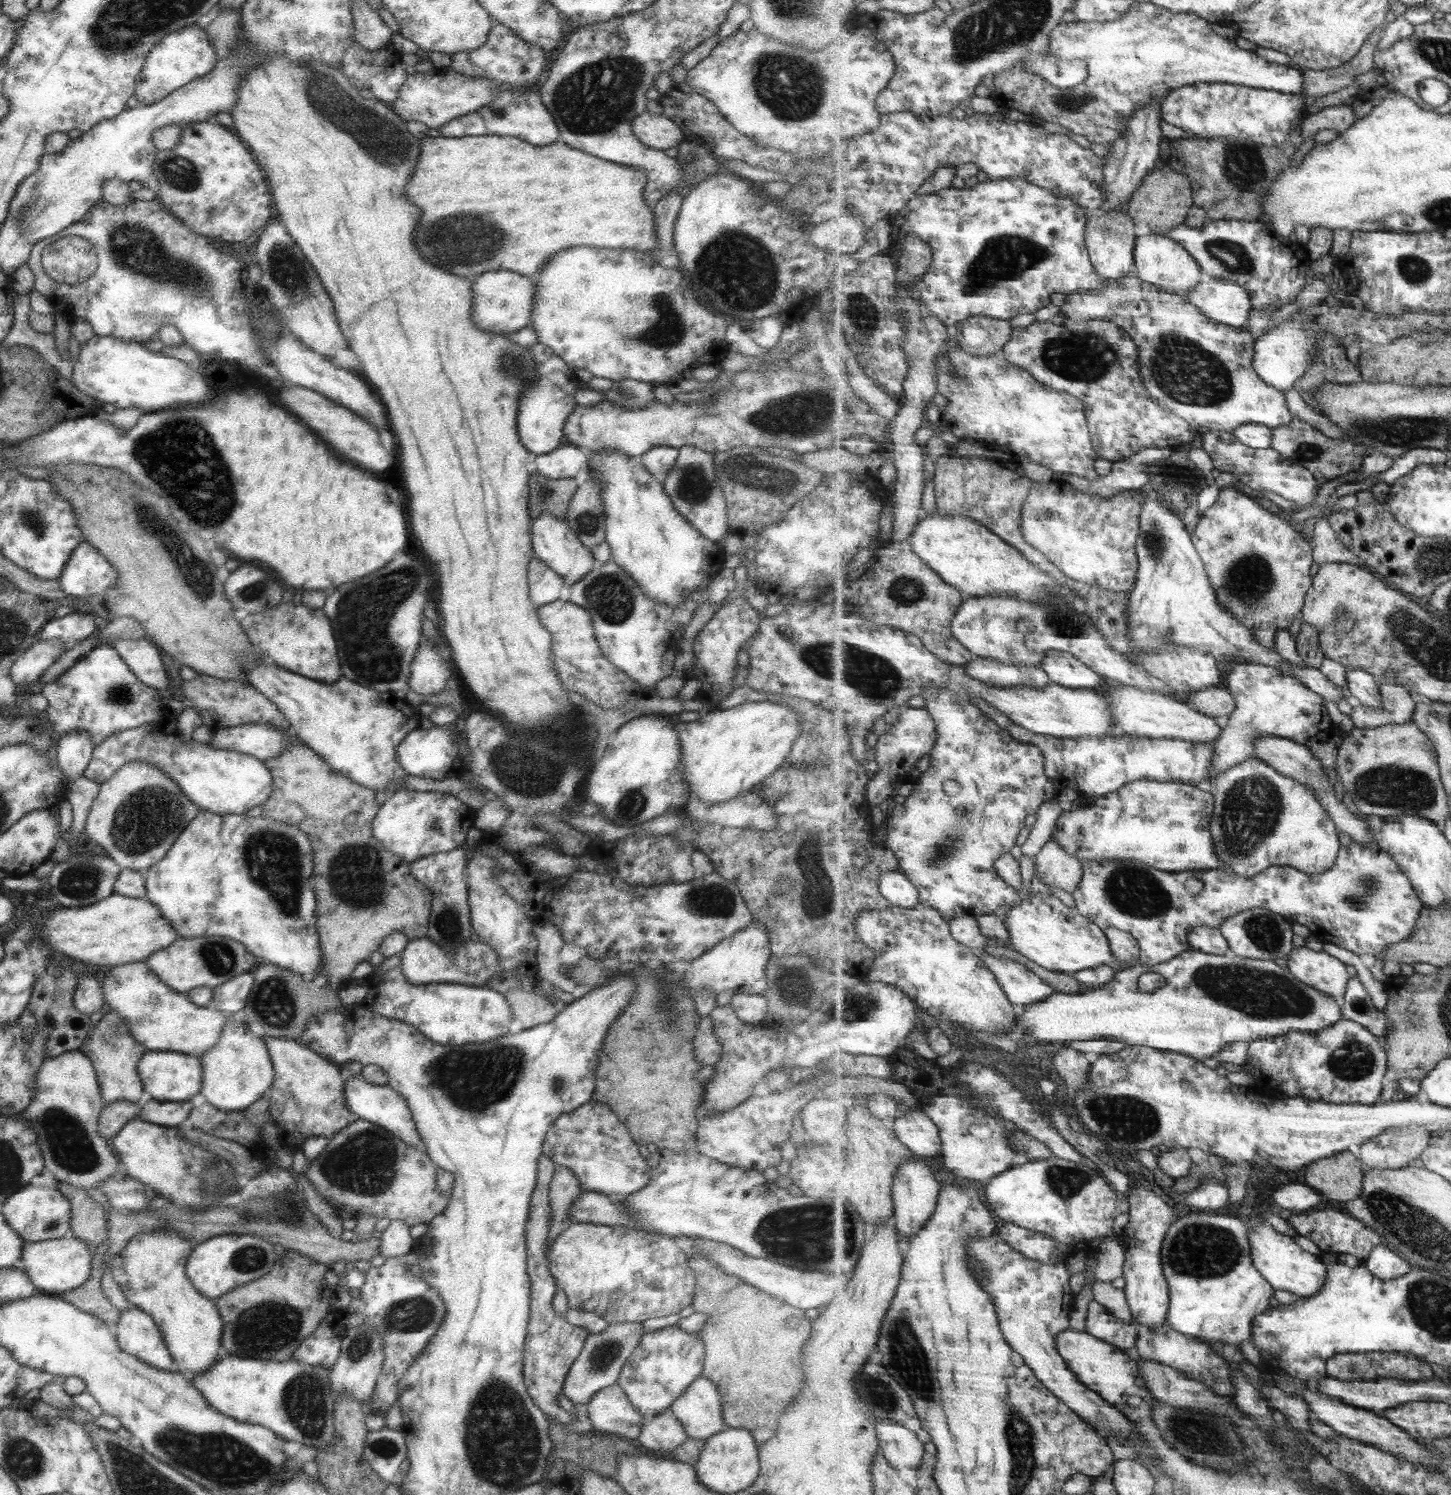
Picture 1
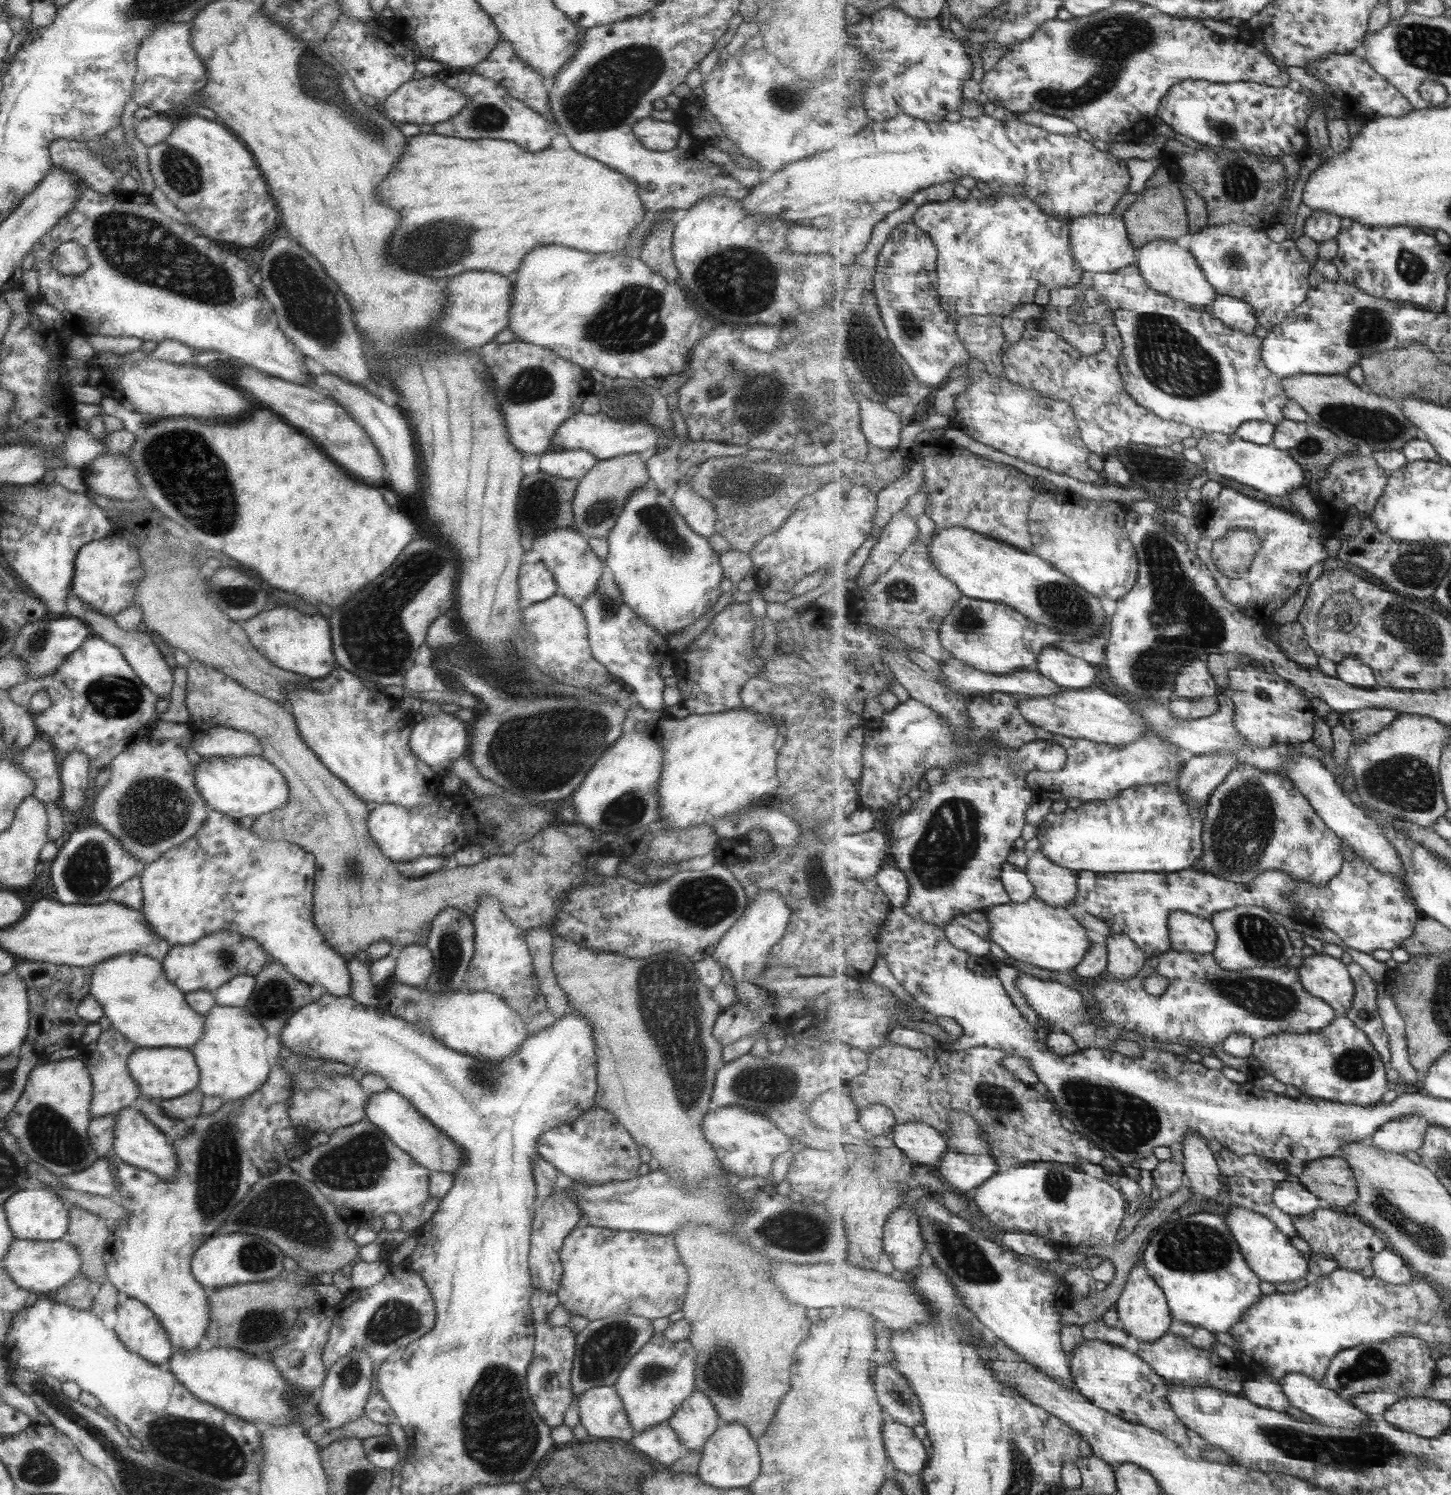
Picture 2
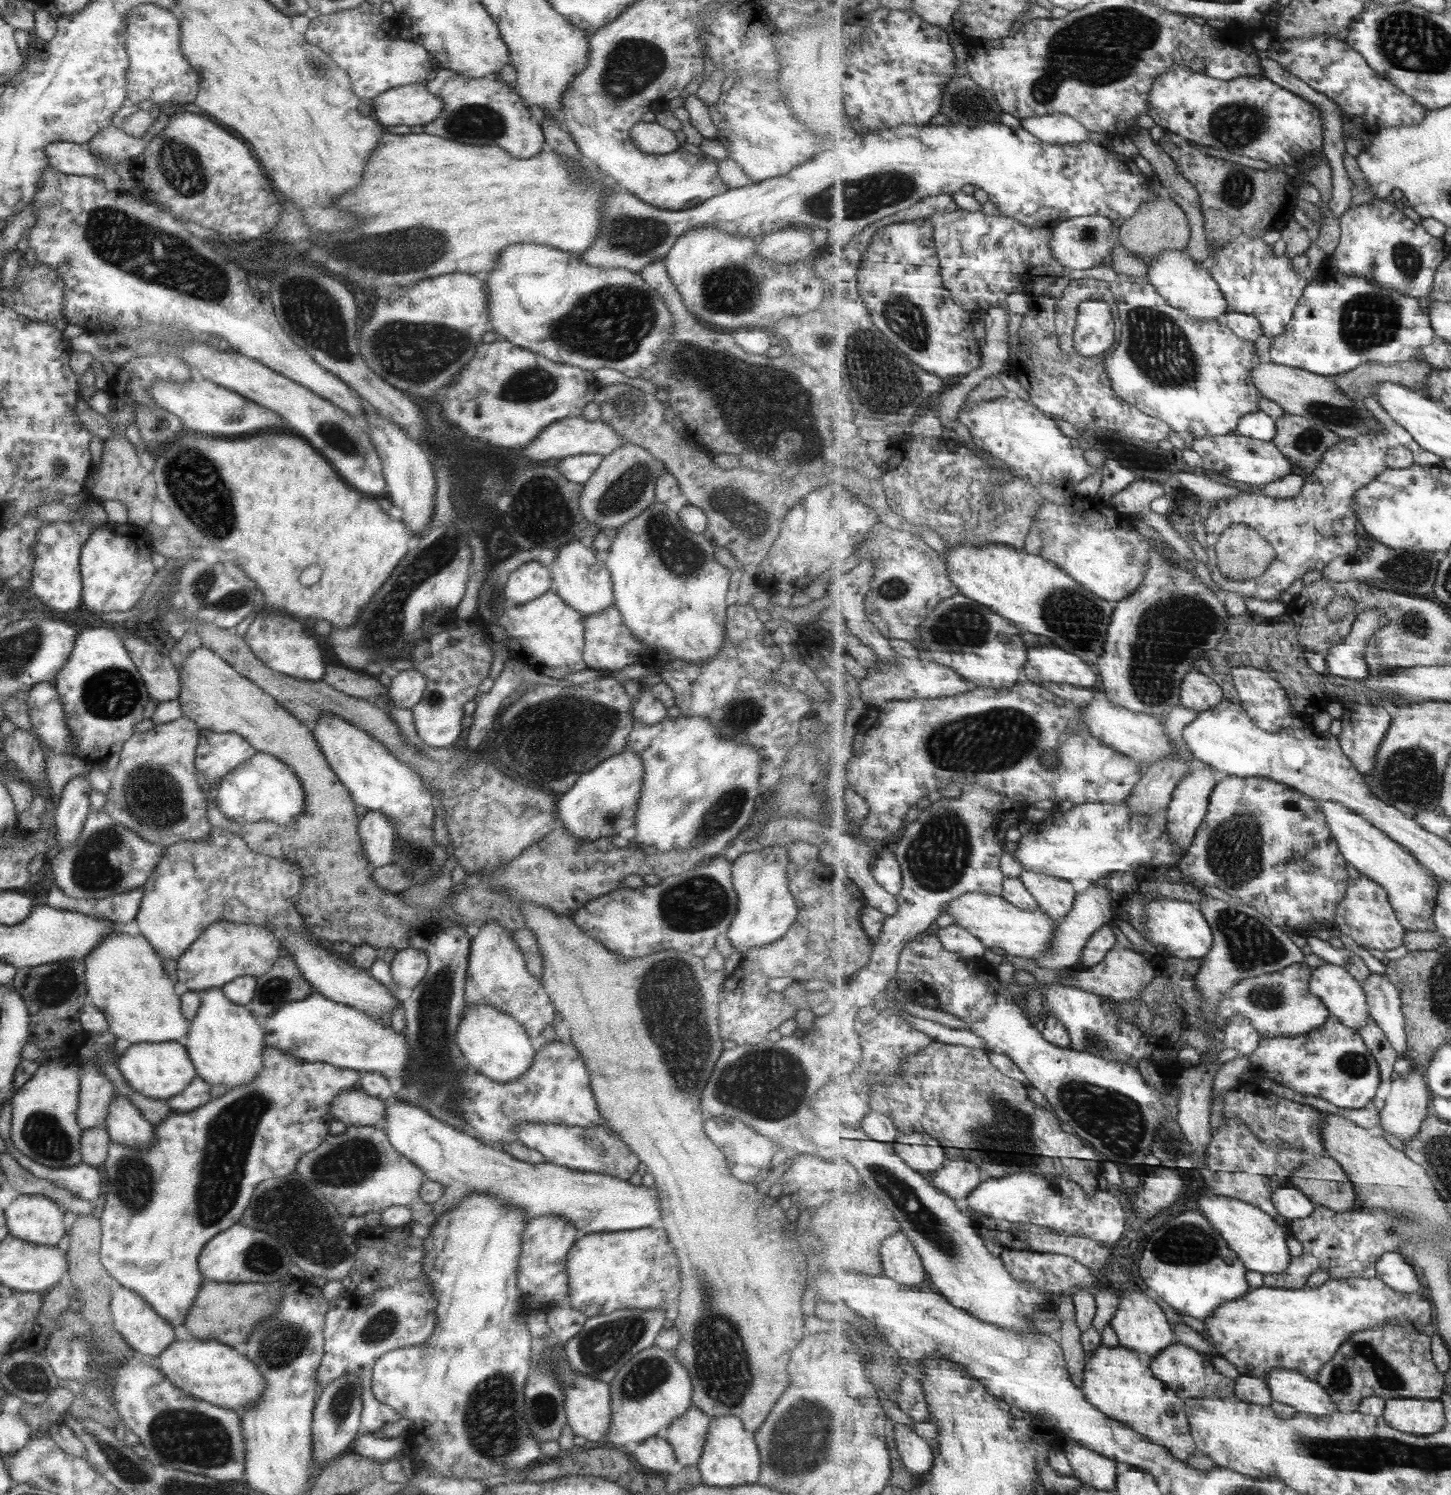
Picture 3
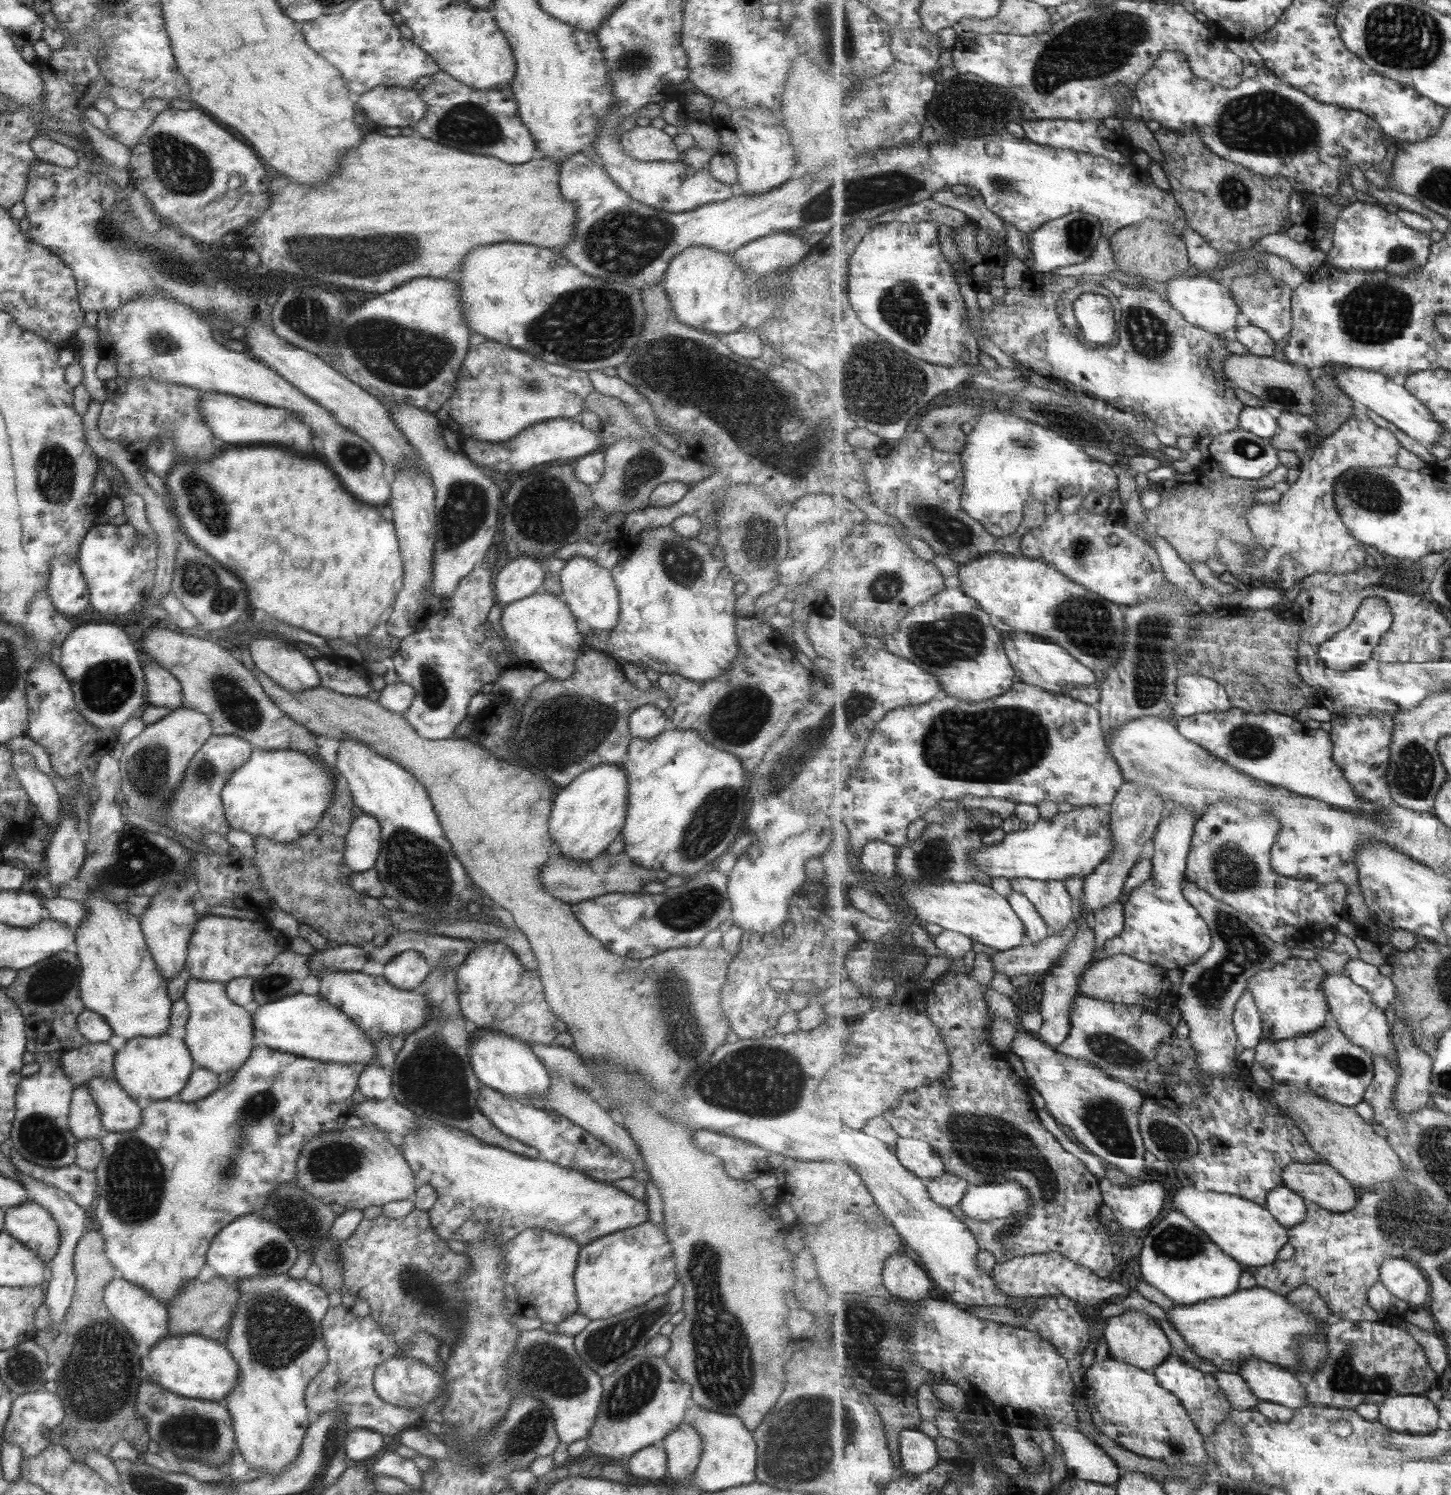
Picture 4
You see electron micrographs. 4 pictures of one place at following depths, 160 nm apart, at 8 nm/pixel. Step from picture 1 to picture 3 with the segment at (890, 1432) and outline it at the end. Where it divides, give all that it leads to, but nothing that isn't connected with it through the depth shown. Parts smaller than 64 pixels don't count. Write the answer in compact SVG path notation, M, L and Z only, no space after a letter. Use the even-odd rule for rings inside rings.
M891 1424L890 1431L897 1444L904 1465L918 1478L934 1467L935 1449L927 1439L919 1436L912 1425Z

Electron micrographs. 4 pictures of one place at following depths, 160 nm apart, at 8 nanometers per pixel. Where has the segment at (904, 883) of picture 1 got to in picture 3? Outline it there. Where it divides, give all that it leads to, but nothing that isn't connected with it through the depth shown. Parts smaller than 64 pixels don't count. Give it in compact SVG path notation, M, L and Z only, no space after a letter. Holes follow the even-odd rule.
M881 846L879 854L877 854L872 875L880 886L892 895L897 896L899 892L902 892L902 866L898 862L898 857L891 850L887 850L885 846Z

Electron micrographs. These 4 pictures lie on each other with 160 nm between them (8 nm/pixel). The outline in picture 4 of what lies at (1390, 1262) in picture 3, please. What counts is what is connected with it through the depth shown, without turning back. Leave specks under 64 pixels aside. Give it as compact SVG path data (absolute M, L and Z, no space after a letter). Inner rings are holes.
M1391 1258L1382 1264L1382 1283L1390 1289L1395 1296L1406 1300L1411 1308L1421 1308L1429 1293L1431 1293L1430 1280L1409 1260Z

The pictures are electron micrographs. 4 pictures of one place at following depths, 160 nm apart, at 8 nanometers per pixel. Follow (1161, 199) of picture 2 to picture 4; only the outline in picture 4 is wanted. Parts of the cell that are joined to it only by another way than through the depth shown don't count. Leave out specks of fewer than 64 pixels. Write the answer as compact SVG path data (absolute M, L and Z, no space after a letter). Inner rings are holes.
M1151 218L1131 227L1118 230L1111 238L1110 245L1118 268L1126 275L1144 276L1157 282L1168 282L1183 274L1190 267L1188 246L1181 232L1172 228L1170 222Z

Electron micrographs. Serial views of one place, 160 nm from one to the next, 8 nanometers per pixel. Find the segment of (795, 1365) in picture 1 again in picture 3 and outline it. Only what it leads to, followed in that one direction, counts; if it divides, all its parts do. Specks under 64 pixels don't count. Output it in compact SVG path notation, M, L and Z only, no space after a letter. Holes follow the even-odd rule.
M521 902L518 911L522 913L524 928L532 932L540 955L543 960L540 983L547 993L553 1008L561 1016L561 1020L567 1022L570 1043L578 1051L583 1059L589 1077L589 1086L596 1104L598 1114L603 1123L609 1127L623 1141L623 1144L637 1157L637 1160L645 1166L645 1172L651 1176L654 1189L658 1192L659 1214L661 1227L665 1231L668 1243L672 1246L674 1255L678 1260L678 1277L680 1291L675 1300L677 1317L673 1322L673 1328L679 1333L679 1344L674 1349L678 1363L685 1368L692 1386L690 1400L703 1414L710 1417L734 1416L743 1425L743 1428L752 1435L754 1430L761 1426L765 1420L769 1408L779 1398L783 1388L787 1386L787 1356L799 1343L803 1336L803 1322L801 1322L801 1310L799 1304L806 1296L806 1256L800 1246L789 1235L784 1233L782 1224L785 1217L784 1210L777 1204L777 1198L769 1197L761 1186L737 1180L731 1176L726 1165L723 1153L705 1136L702 1129L706 1115L700 1109L700 1094L705 1081L709 1078L716 1058L723 1050L722 1038L718 1033L718 994L721 983L726 976L719 972L707 972L703 968L702 959L691 953L666 950L655 952L641 958L623 959L614 952L607 950L602 944L588 937L571 917L555 914L548 908L525 904Z

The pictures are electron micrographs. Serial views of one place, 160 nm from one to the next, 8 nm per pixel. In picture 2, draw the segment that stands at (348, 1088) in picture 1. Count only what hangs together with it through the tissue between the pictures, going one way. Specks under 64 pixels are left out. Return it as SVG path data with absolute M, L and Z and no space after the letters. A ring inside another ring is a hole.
M387 1089L368 1095L363 1105L365 1120L374 1124L399 1150L410 1156L419 1166L433 1172L446 1172L453 1176L460 1169L462 1152L433 1123L419 1115L411 1103L400 1094Z

